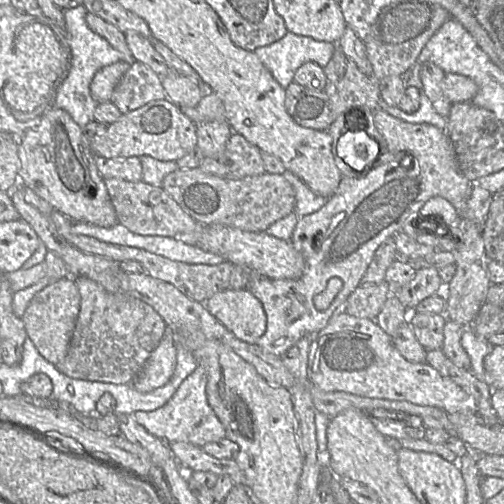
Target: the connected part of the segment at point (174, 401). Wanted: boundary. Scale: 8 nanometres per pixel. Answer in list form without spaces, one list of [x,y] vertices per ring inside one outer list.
[[[198,365],[197,368],[181,383],[171,399],[162,407],[153,411],[136,411],[135,420],[148,432],[170,444],[189,442],[203,447],[209,442],[226,438],[226,429],[208,402],[206,387],[208,373]]]

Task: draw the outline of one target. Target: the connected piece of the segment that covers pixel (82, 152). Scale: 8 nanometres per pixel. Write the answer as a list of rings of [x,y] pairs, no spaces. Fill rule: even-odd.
[[[50,107],[39,123],[26,130],[18,140],[19,171],[16,183],[33,190],[72,222],[102,228],[112,228],[118,224],[104,179],[95,163],[95,154],[83,135],[83,128],[69,113]]]

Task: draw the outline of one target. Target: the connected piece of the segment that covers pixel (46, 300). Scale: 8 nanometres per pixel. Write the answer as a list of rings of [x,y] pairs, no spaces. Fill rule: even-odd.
[[[73,277],[53,281],[29,302],[21,318],[27,337],[48,362],[57,366],[65,358],[80,308],[80,295]]]

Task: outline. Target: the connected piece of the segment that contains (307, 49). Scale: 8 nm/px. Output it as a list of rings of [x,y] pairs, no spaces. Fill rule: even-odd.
[[[287,32],[280,40],[253,52],[276,81],[283,88],[287,88],[300,66],[311,61],[324,68],[337,48],[331,42]]]

